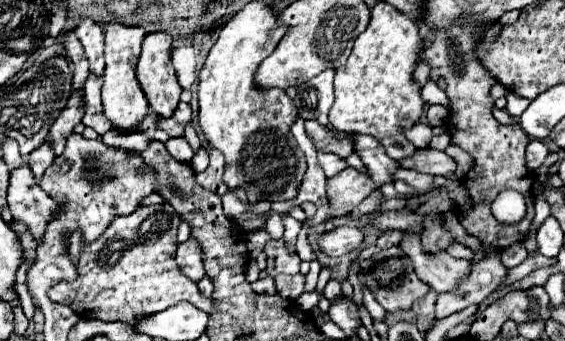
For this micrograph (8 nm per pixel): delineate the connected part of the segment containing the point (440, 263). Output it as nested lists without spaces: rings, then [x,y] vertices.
[[[405,231],[399,247],[411,257],[419,279],[429,283],[437,293],[451,291],[451,287],[455,287],[469,271],[469,261],[455,259],[447,251],[439,253],[423,251],[421,235],[417,233]]]

